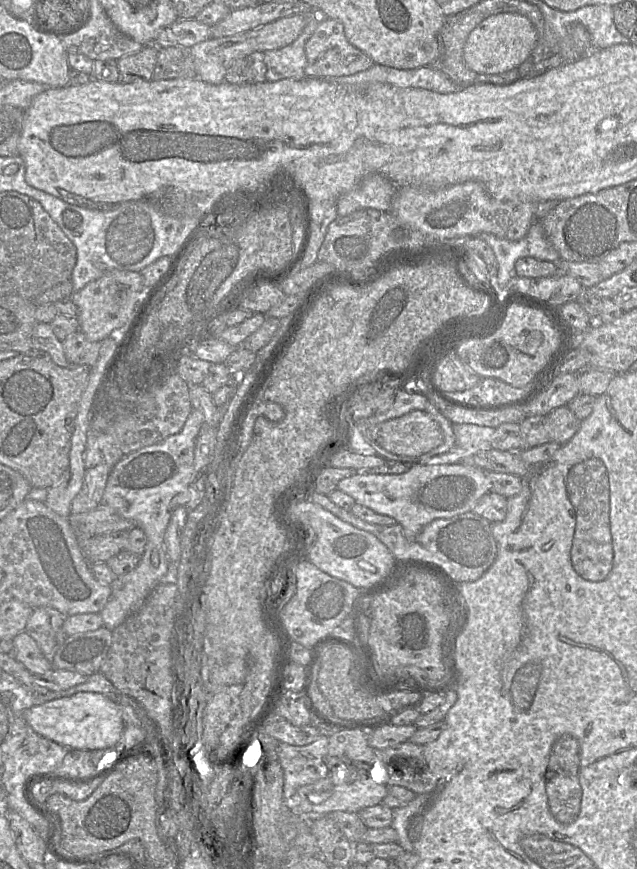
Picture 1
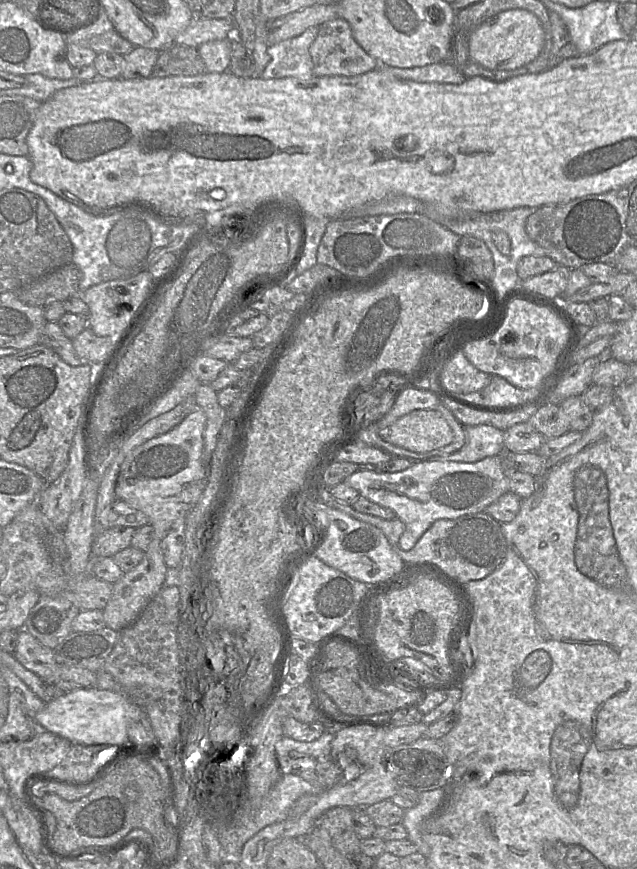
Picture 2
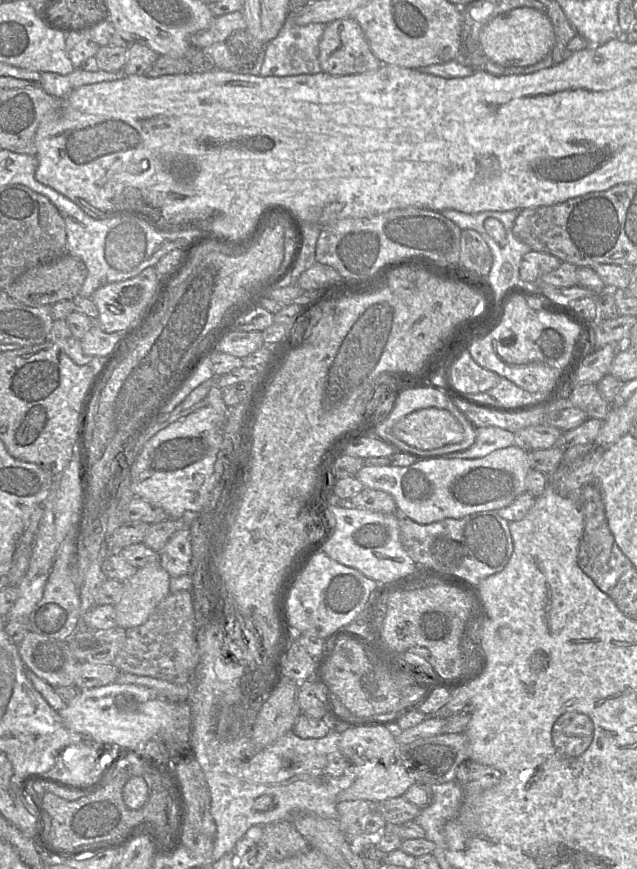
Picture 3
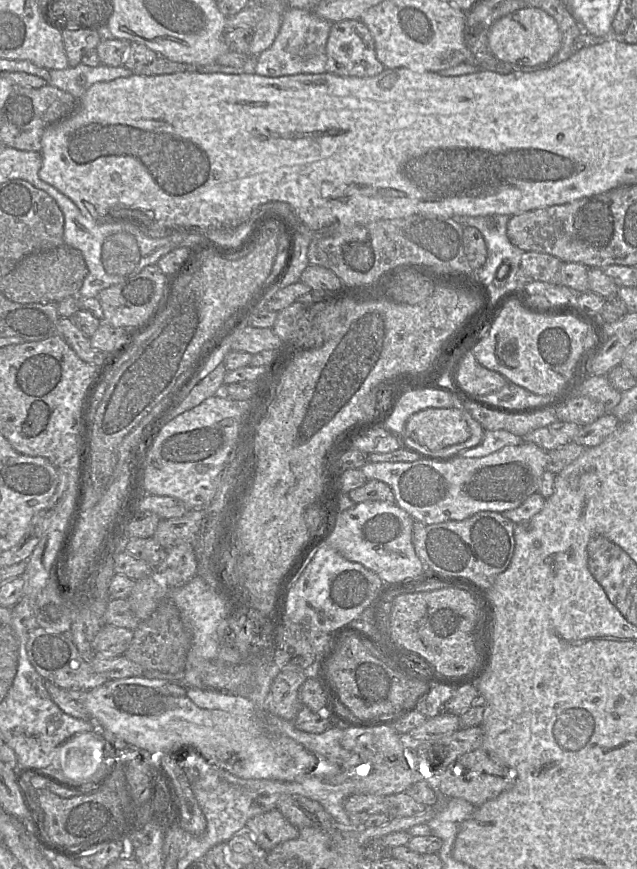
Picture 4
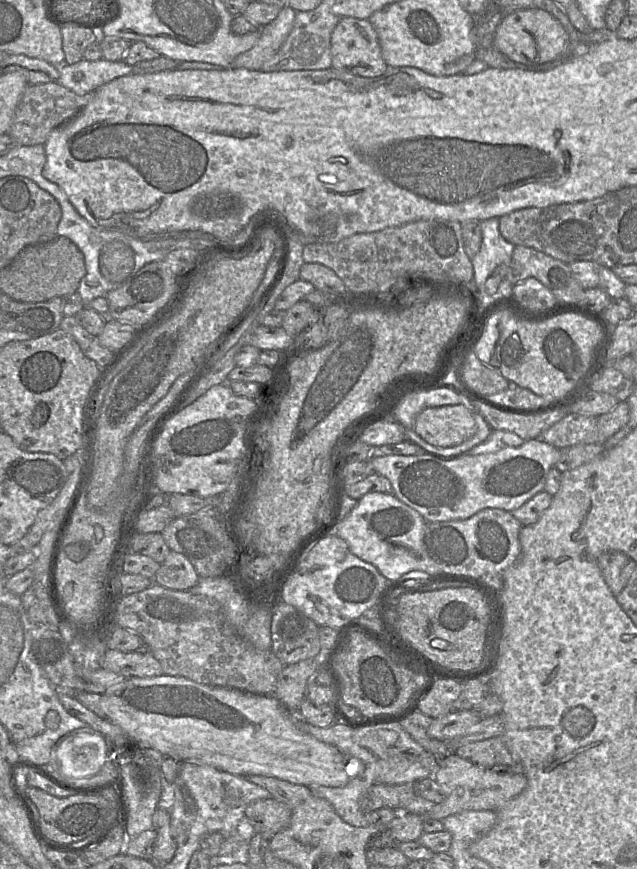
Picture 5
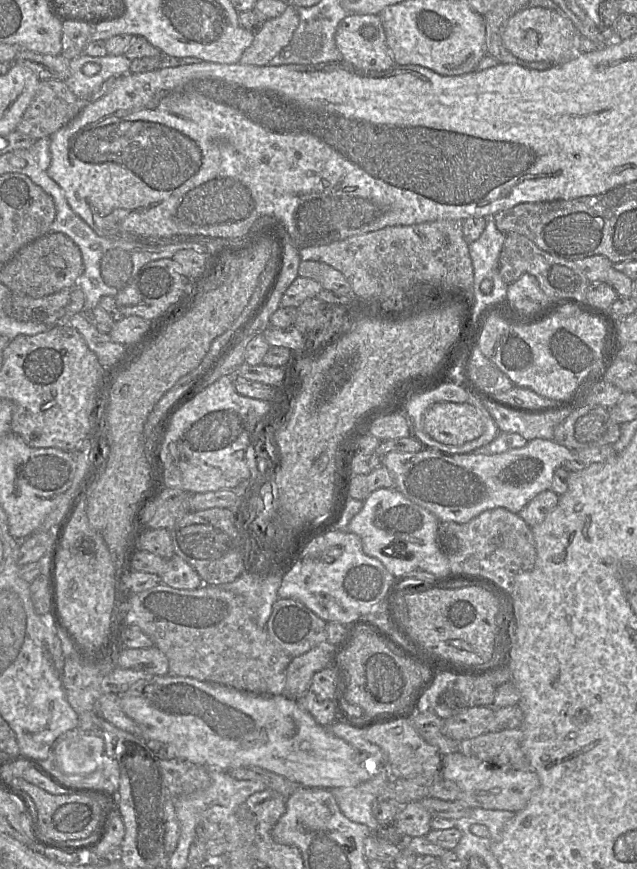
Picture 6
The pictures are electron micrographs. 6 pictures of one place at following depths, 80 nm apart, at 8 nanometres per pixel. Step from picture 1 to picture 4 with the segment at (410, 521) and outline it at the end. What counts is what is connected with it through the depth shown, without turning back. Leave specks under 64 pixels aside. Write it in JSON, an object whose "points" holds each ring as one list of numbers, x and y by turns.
{"points":[[523,442,481,458,458,458,441,463,422,459,367,463,361,471,367,481,386,483,393,491,396,504,414,521,431,525,462,521,481,511,503,513,517,508,527,497,538,492,548,452,533,443]]}

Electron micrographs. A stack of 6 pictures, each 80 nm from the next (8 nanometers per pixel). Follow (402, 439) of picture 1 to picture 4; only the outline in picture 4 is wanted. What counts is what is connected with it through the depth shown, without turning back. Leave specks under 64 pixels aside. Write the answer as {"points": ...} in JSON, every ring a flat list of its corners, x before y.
{"points":[[428,408,413,414,405,425,406,436,431,450,440,451,470,437,463,414,456,408]]}

